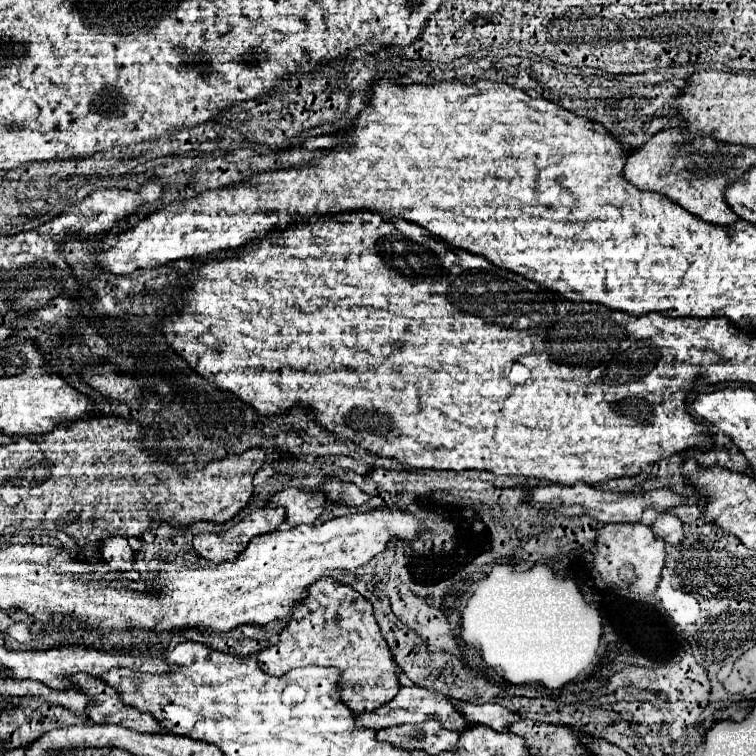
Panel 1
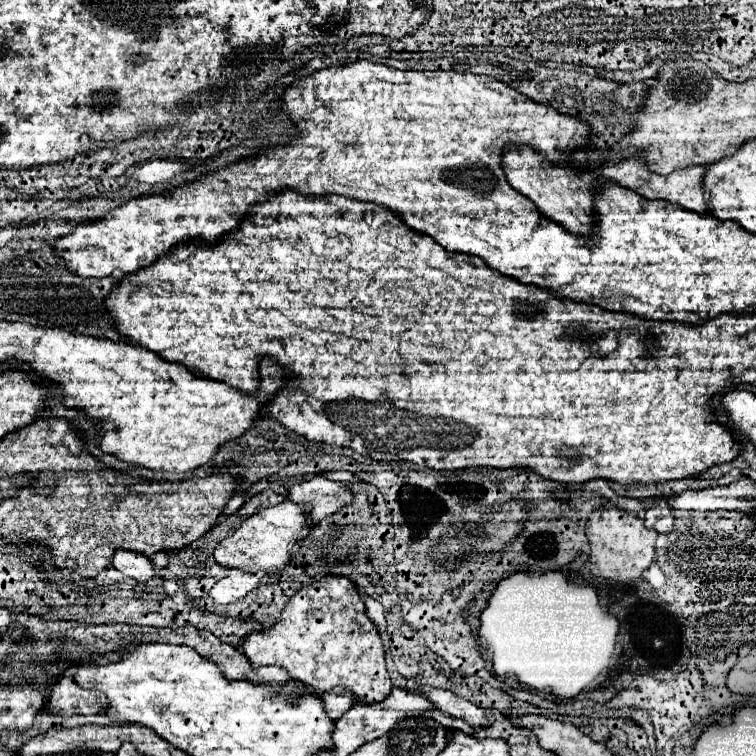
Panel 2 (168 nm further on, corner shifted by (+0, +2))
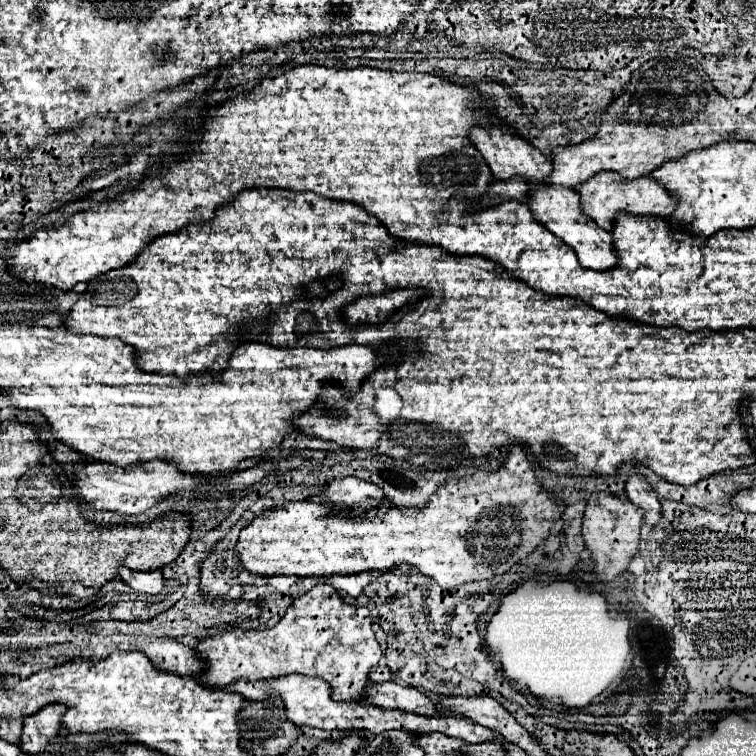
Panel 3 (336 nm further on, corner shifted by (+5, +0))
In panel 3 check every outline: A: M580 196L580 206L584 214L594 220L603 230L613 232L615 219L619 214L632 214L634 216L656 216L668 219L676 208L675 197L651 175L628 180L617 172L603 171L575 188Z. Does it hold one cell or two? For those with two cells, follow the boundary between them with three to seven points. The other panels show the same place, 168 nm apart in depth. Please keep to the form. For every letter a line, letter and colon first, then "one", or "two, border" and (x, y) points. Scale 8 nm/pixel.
A: one

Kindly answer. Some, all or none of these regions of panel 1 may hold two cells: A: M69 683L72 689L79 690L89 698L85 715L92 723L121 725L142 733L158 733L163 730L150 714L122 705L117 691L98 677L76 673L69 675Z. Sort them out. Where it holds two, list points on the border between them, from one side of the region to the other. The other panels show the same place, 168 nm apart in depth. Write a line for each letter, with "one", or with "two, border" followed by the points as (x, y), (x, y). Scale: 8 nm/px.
A: one

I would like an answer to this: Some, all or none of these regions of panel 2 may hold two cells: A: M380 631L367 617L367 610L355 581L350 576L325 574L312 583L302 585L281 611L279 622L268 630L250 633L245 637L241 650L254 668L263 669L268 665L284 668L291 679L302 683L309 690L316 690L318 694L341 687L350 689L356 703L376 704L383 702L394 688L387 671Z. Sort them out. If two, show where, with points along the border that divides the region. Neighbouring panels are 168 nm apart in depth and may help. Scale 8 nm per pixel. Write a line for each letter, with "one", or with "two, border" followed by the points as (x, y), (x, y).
A: one

